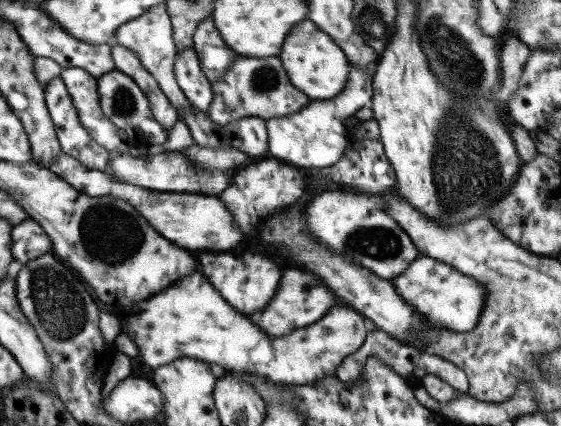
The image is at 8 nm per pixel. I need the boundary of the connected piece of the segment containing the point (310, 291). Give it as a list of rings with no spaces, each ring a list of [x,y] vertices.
[[[299,269],[282,270],[278,287],[267,304],[260,310],[246,315],[266,335],[280,337],[288,335],[292,330],[318,321],[332,307],[342,305],[339,297],[334,295],[324,282],[312,272]]]

